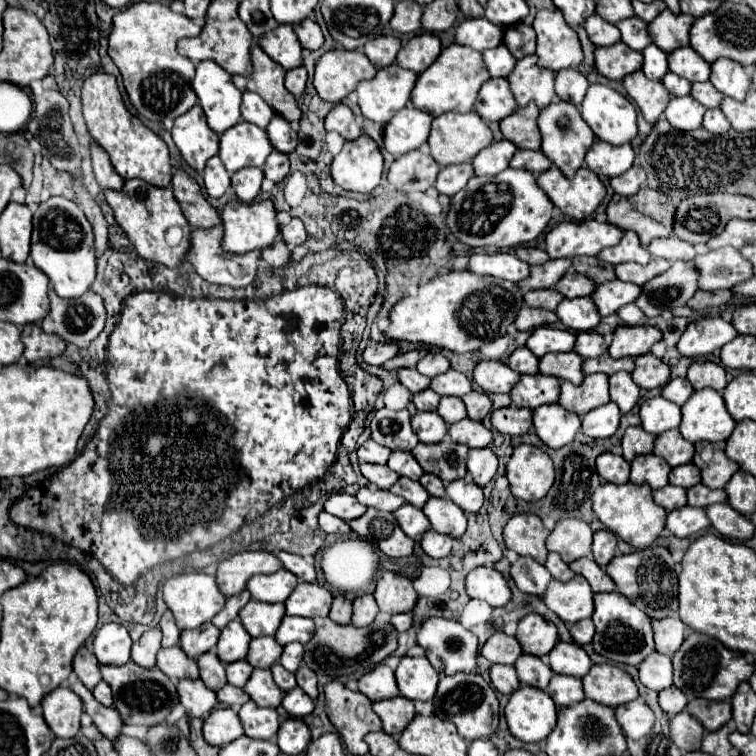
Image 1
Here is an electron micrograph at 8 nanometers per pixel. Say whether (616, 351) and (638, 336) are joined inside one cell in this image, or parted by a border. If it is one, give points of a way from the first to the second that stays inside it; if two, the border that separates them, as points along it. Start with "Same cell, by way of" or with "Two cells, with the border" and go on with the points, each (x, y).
Same cell, by way of (621, 342)

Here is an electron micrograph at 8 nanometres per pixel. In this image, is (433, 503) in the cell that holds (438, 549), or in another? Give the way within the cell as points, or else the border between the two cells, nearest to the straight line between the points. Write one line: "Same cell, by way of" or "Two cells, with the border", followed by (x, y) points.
Two cells, with the border (430, 528), (432, 528), (432, 530), (437, 531), (438, 534), (445, 534), (454, 538)

